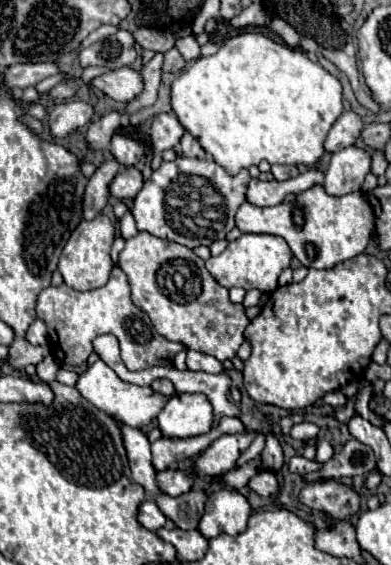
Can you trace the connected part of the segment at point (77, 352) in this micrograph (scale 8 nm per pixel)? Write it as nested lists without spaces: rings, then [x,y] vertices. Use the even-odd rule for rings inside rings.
[[[113,267],[111,277],[103,287],[91,291],[75,291],[67,285],[43,289],[37,303],[37,317],[47,325],[51,335],[57,335],[57,357],[67,367],[83,365],[93,351],[91,341],[103,333],[113,333],[119,339],[121,359],[127,369],[133,371],[155,365],[173,367],[175,355],[185,349],[181,343],[171,343],[161,337],[151,319],[133,305],[127,275],[119,267]]]

